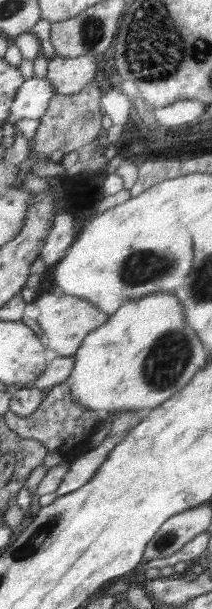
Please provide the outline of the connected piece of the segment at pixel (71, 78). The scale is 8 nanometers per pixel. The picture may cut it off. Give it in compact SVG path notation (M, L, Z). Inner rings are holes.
M85 54L81 57L65 57L56 55L50 63L49 77L54 81L59 94L75 95L81 93L81 90L87 85L92 84L97 71L97 62L95 56Z

